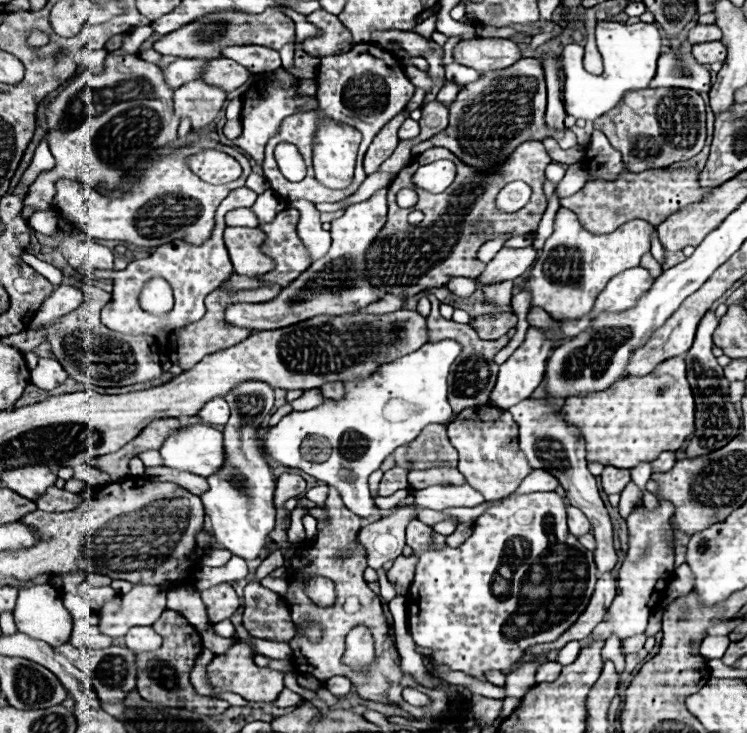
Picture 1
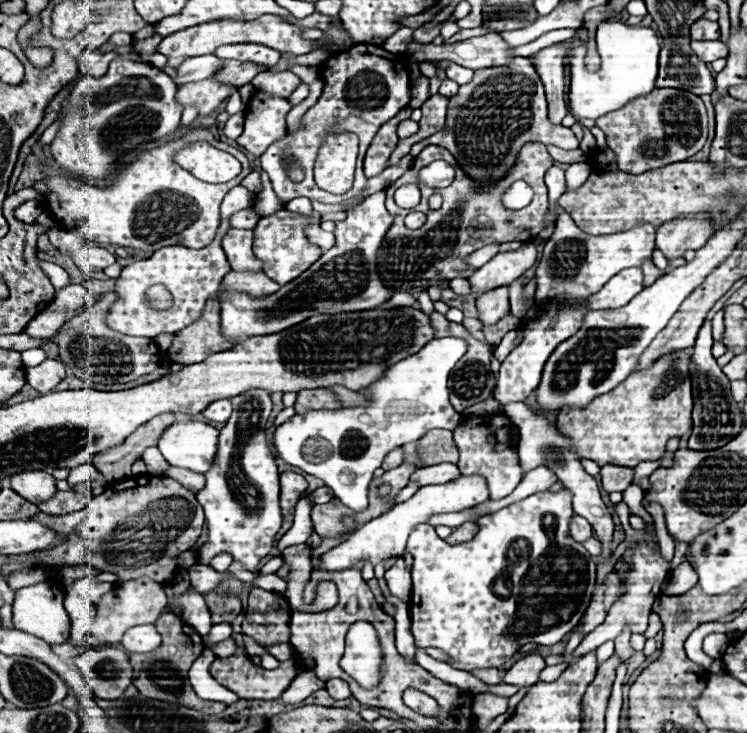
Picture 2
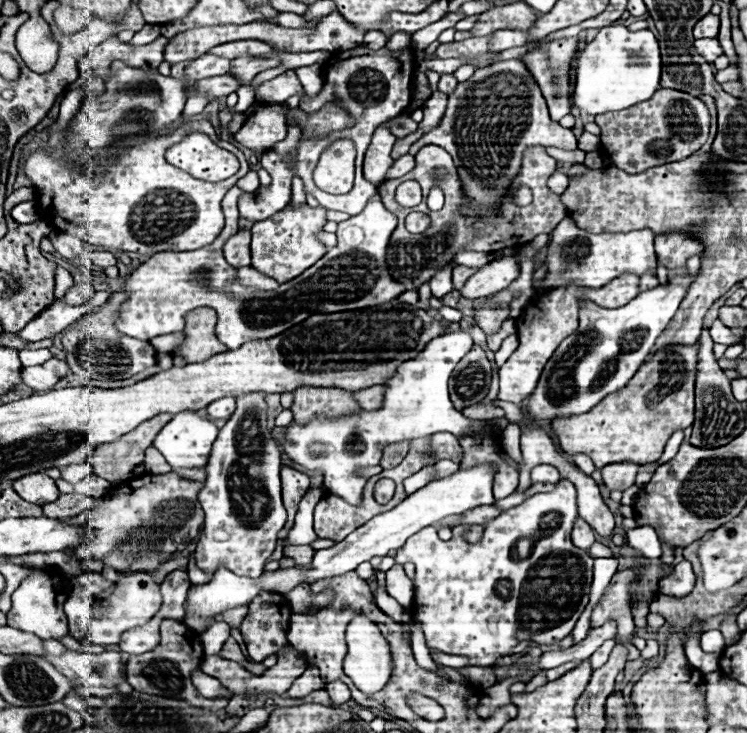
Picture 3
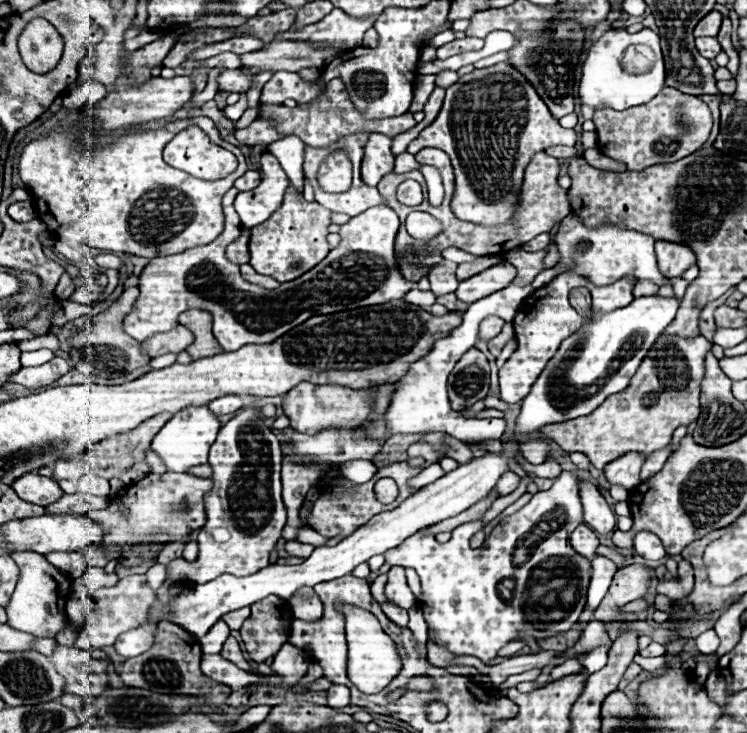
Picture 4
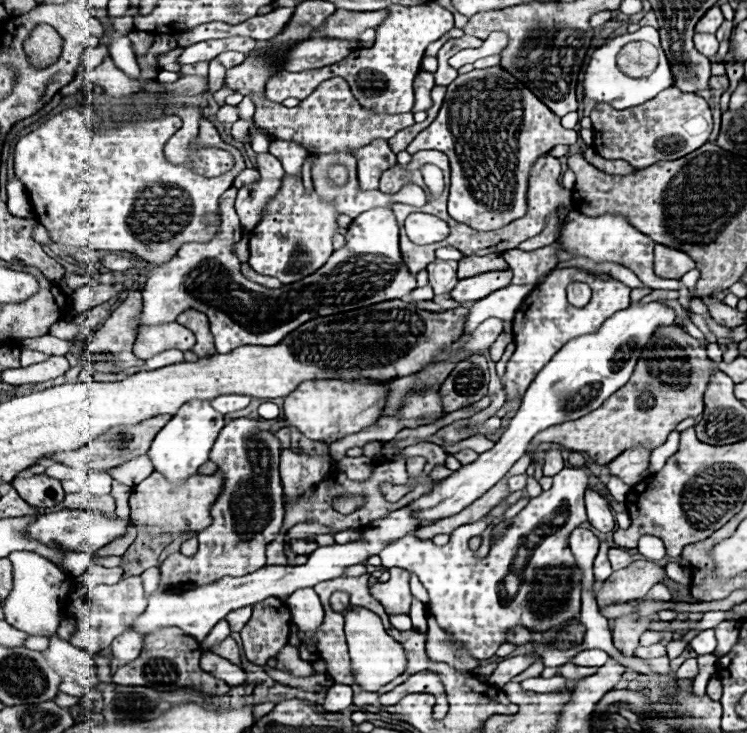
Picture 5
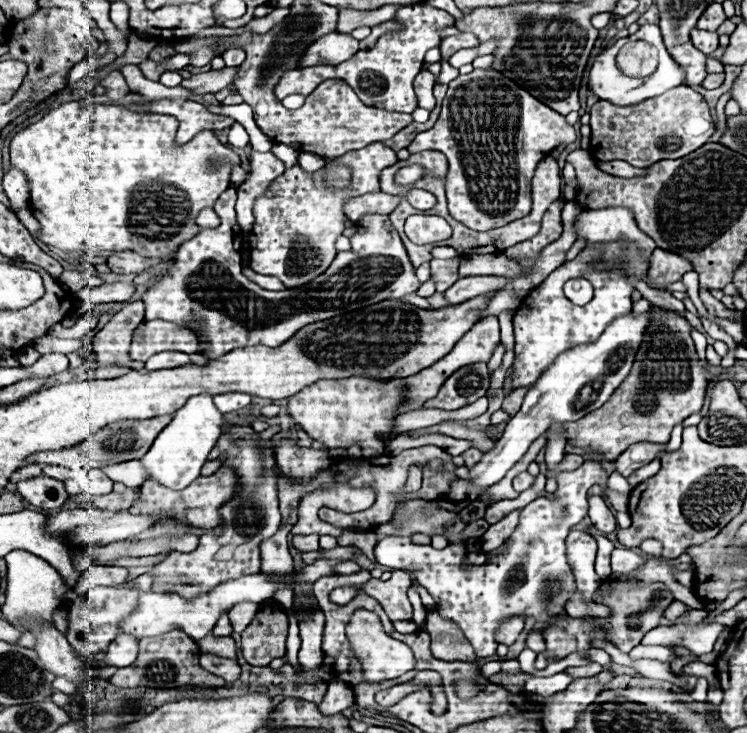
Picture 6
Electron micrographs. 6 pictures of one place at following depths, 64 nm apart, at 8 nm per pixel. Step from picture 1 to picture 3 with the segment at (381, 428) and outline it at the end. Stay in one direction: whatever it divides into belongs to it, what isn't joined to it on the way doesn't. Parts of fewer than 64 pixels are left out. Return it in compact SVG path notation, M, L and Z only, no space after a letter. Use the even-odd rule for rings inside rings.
M464 330L430 340L418 358L402 362L390 382L384 384L384 402L378 410L362 410L358 414L348 414L346 418L314 418L306 426L298 426L298 422L292 420L286 426L284 438L280 442L284 454L306 470L320 472L324 476L324 488L330 494L336 494L350 504L360 504L362 490L368 480L358 476L358 470L378 466L386 446L398 444L402 440L424 438L434 432L452 432L454 436L462 436L490 430L494 424L498 430L504 430L508 426L506 418L486 422L470 420L462 416L462 412L454 410L448 398L448 378L460 358L470 352L472 344L474 342L470 334Z

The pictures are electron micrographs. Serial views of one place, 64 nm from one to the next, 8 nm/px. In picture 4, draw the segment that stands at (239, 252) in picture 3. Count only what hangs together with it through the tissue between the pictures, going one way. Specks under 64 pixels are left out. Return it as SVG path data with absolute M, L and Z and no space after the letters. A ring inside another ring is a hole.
M244 228L242 234L228 244L226 248L226 256L230 262L242 266L242 264L248 264L250 262L250 254L248 254L248 238L250 238L250 232Z

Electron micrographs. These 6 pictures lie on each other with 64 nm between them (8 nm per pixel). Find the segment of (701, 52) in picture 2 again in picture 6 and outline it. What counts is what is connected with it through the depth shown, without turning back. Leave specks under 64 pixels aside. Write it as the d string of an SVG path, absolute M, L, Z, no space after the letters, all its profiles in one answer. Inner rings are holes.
M692 30L692 42L694 46L704 52L704 54L712 54L718 48L718 34L716 32L708 32L708 30Z

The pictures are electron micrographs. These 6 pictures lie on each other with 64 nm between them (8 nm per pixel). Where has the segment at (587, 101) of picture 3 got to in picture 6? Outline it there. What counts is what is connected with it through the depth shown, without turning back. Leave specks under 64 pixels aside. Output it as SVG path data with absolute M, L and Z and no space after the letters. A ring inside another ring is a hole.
M654 24L640 26L640 30L638 30L636 34L618 40L618 44L625 44L625 49L626 45L634 42L634 40L644 40L644 42L648 42L649 49L655 52L655 55L658 55L658 68L656 68L656 72L650 74L650 76L646 76L646 78L628 78L628 76L622 74L622 72L618 70L618 66L616 66L616 44L612 44L612 46L608 46L606 50L602 50L602 52L594 58L592 68L590 68L590 72L588 72L588 88L590 88L600 100L608 100L608 102L612 102L612 104L616 104L616 106L634 106L634 104L638 104L638 102L644 102L646 98L654 98L654 96L658 96L658 94L662 94L662 92L666 92L666 90L676 88L676 86L682 84L682 80L684 80L682 68L680 68L680 66L670 58L670 54L666 52L658 26L654 26Z

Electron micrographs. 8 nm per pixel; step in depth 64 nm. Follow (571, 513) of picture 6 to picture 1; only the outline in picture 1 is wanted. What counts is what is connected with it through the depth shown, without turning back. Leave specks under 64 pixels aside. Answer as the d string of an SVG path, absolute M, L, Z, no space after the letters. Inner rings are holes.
M532 492L532 494L510 494L502 500L496 500L496 502L490 502L490 508L478 516L478 520L474 522L474 532L470 538L466 538L466 542L458 548L444 548L444 550L436 550L432 545L432 532L433 529L430 526L420 522L420 520L414 520L414 522L408 522L408 528L406 528L406 544L416 550L418 556L418 566L416 566L416 576L414 576L414 582L408 590L408 596L406 596L406 610L408 610L408 624L410 624L410 634L414 638L414 642L422 648L430 648L432 650L432 660L436 664L444 664L448 666L450 670L454 672L464 672L476 680L486 680L486 672L490 670L500 670L500 672L510 672L518 666L518 662L522 660L526 648L534 646L534 644L546 644L546 642L554 642L558 638L558 634L566 632L574 622L576 618L582 614L582 610L588 606L588 600L594 592L594 584L598 580L596 576L596 564L594 564L594 558L592 558L592 552L586 550L570 532L568 532L568 526L566 526L566 498L560 498L556 492ZM496 578L504 578L510 582L510 592L508 594L502 594L502 596L496 596L494 590L492 590L492 584Z

